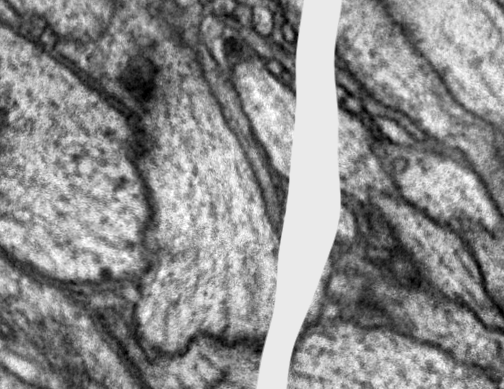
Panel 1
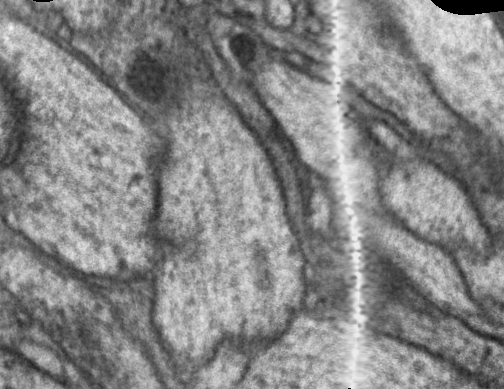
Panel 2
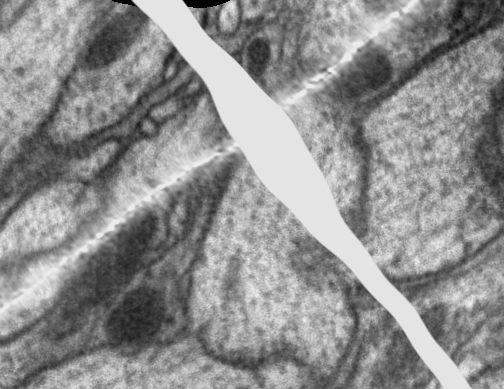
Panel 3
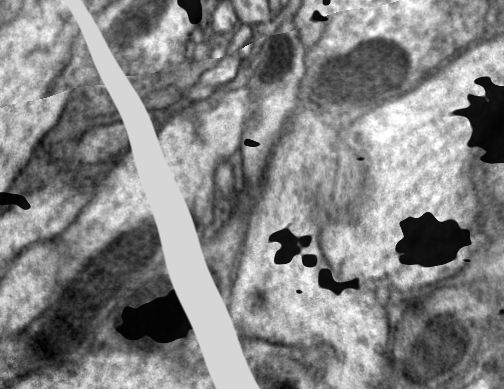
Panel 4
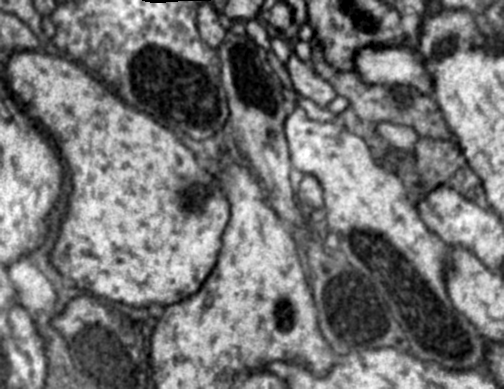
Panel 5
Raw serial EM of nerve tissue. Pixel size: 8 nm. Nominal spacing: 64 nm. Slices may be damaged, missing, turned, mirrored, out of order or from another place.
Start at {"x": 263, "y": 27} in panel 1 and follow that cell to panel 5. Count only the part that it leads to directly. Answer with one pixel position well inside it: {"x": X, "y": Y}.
{"x": 279, "y": 16}

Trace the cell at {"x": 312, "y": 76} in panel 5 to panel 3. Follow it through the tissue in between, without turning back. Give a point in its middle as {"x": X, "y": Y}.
{"x": 168, "y": 108}

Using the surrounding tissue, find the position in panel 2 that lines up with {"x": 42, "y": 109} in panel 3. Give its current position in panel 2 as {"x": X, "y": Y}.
{"x": 454, "y": 97}

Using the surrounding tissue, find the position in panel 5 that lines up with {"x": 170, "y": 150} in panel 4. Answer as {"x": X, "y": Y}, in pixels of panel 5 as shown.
{"x": 357, "y": 161}

